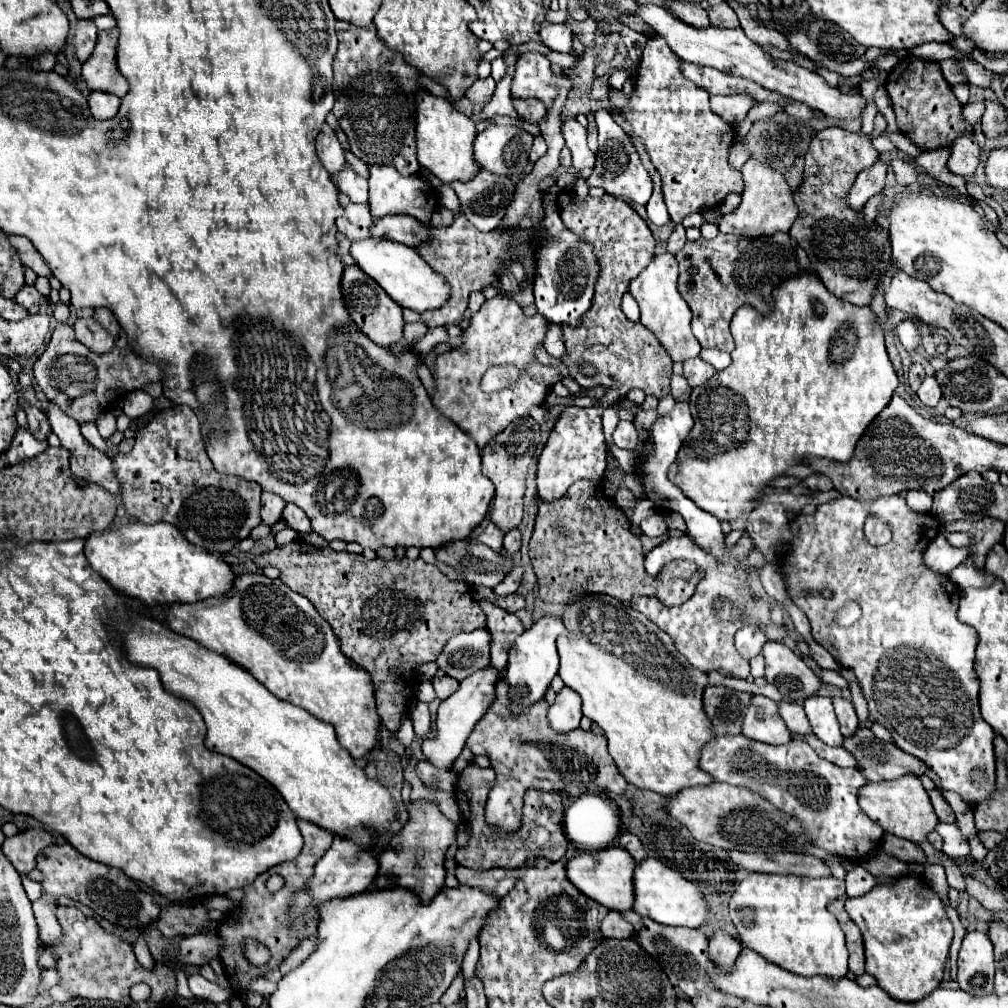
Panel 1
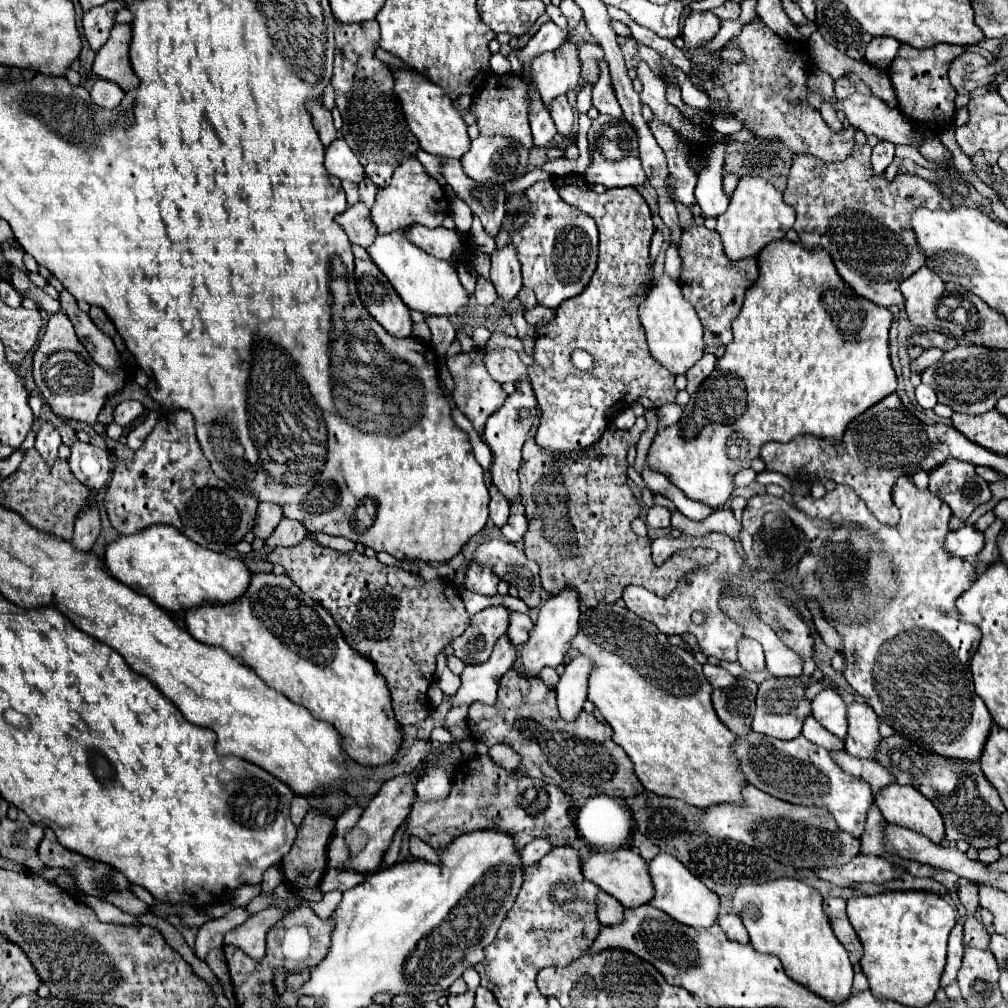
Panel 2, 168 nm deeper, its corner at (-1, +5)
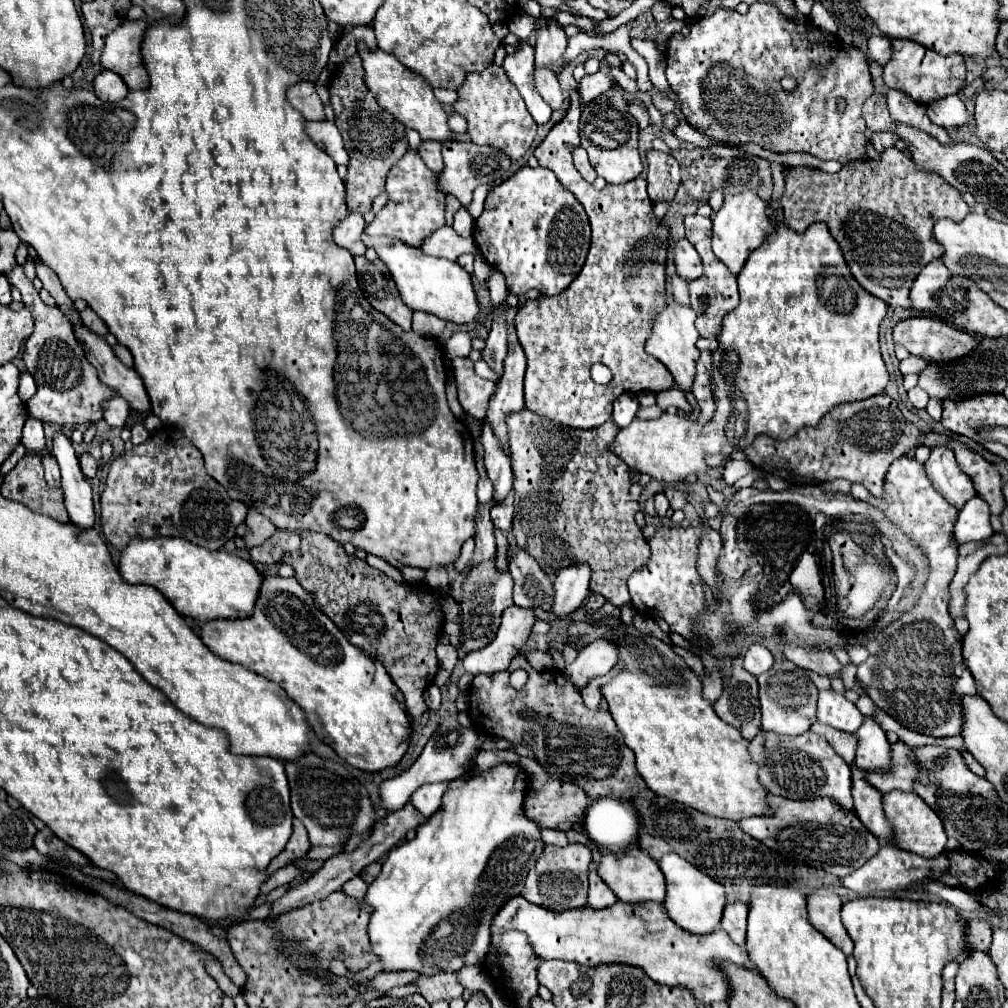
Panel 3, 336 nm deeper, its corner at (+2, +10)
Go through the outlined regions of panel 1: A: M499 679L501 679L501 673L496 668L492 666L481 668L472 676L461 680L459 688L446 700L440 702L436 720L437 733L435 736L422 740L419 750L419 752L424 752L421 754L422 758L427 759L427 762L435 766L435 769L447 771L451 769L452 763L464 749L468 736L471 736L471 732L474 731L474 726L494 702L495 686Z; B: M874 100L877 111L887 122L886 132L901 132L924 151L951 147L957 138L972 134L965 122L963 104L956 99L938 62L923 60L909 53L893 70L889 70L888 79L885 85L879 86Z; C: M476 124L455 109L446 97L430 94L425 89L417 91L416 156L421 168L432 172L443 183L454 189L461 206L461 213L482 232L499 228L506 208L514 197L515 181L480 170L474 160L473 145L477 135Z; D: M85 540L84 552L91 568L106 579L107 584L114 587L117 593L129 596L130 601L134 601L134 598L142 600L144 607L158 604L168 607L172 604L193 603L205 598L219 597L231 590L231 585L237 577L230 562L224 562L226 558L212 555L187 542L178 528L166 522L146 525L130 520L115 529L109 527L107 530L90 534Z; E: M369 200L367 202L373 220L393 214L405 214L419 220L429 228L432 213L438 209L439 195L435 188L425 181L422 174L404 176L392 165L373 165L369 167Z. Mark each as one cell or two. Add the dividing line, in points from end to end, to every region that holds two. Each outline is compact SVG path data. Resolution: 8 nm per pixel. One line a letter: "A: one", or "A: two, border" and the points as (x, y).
A: one
B: two, border (885, 85), (884, 88), (899, 131)
C: two, border (479, 169), (474, 177), (465, 181), (454, 180), (449, 185)
D: one
E: one

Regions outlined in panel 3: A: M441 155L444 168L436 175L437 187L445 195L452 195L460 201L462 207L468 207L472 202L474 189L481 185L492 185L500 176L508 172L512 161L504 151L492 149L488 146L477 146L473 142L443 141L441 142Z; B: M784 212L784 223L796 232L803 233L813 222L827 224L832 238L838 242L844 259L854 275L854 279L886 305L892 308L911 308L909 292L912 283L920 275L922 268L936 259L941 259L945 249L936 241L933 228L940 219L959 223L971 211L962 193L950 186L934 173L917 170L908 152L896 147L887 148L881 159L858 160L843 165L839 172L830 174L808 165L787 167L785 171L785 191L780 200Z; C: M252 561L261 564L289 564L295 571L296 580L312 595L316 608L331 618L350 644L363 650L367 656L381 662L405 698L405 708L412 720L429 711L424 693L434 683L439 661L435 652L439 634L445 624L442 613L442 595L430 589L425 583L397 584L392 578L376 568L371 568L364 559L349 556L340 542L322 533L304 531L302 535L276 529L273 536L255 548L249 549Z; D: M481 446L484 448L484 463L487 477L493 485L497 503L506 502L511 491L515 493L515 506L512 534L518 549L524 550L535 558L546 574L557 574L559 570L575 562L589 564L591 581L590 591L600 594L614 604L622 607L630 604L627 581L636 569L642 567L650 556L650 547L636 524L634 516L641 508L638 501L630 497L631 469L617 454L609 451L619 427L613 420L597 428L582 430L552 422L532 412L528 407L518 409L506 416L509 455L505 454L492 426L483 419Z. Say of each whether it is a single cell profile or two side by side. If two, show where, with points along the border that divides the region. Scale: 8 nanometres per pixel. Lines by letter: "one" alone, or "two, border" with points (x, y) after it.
A: one
B: one
C: two, border (301, 535), (299, 548), (289, 551), (282, 558), (282, 562)
D: two, border (509, 455), (512, 473), (513, 490)

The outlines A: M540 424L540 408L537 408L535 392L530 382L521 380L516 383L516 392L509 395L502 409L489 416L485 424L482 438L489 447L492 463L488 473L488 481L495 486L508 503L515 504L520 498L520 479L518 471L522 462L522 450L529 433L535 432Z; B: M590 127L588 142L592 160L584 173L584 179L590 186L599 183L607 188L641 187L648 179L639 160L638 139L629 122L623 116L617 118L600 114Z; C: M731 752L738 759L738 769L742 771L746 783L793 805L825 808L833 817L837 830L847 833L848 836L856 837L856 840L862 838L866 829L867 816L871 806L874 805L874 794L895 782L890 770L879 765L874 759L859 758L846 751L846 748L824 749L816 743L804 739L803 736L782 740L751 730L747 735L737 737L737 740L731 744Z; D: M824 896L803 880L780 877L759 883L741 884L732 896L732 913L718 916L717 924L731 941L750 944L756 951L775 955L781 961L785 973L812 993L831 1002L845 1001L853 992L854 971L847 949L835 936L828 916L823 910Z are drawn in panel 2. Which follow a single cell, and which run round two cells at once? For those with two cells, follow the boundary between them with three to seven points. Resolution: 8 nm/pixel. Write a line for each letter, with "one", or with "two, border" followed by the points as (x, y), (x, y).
A: one
B: one
C: two, border (829, 750), (829, 755), (847, 773), (863, 779), (874, 793)
D: two, border (732, 913), (741, 920), (750, 943)

